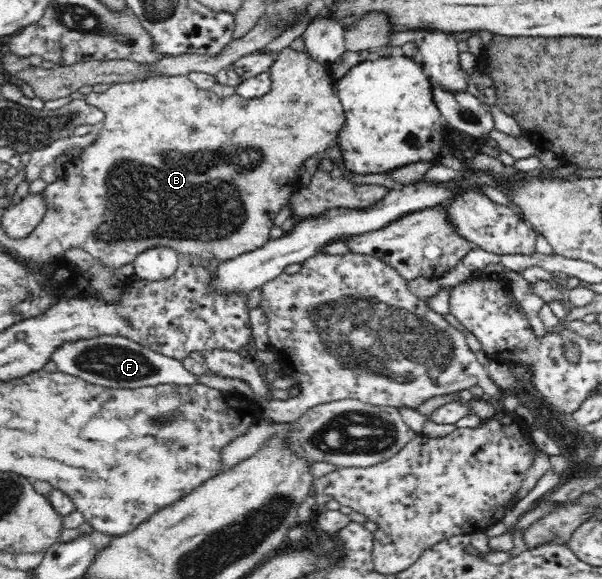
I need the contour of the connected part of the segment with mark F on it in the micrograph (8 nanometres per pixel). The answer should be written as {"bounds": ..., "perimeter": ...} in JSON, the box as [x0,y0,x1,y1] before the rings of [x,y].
{"bounds":[51,334,196,389],"perimeter":[[[104,334],[64,343],[53,352],[51,361],[60,372],[66,372],[66,374],[84,378],[86,382],[113,389],[196,383],[196,378],[184,368],[181,360],[154,352],[133,340],[114,334]]]}

